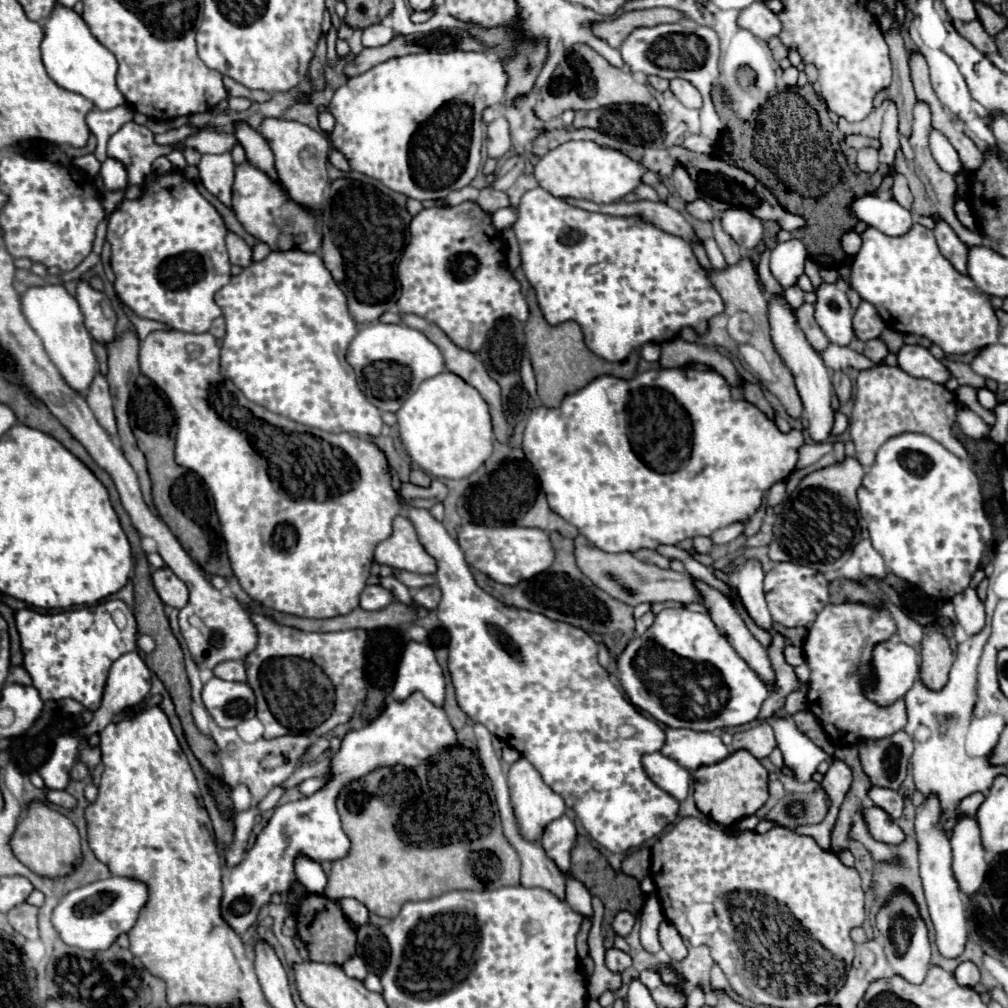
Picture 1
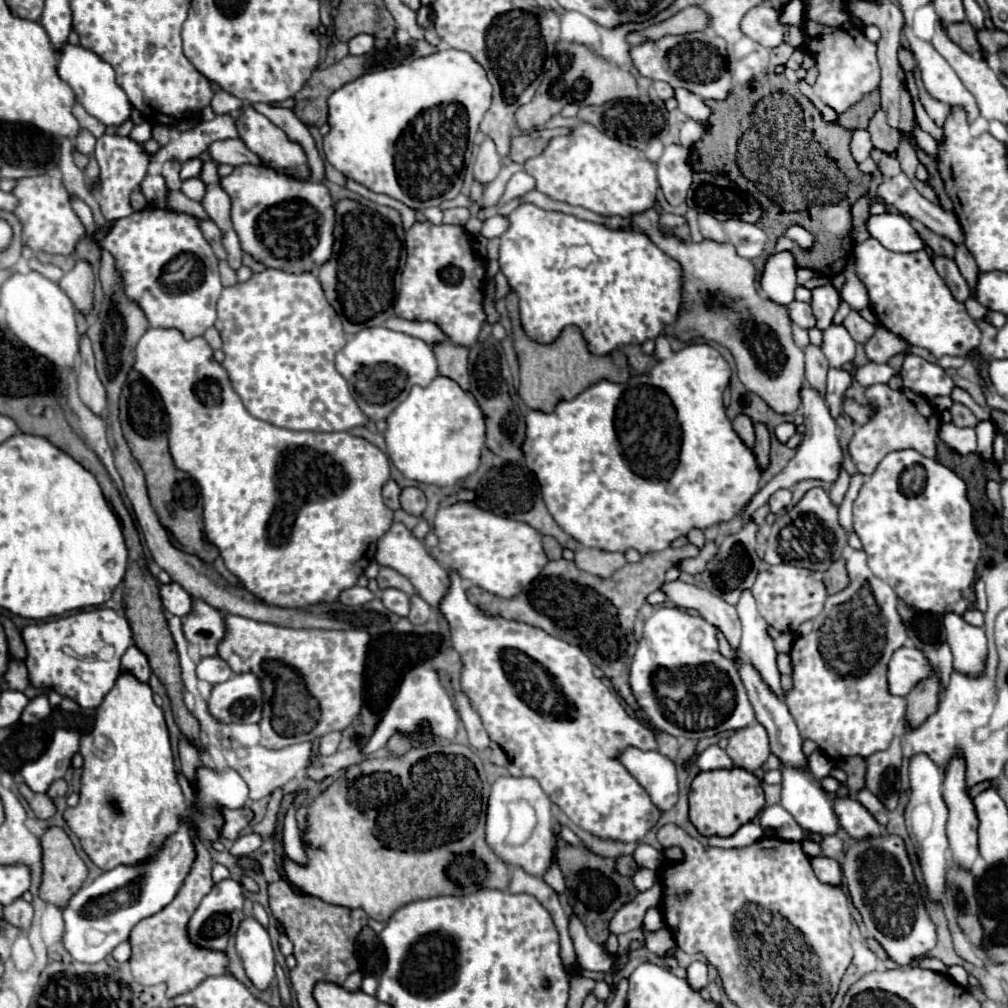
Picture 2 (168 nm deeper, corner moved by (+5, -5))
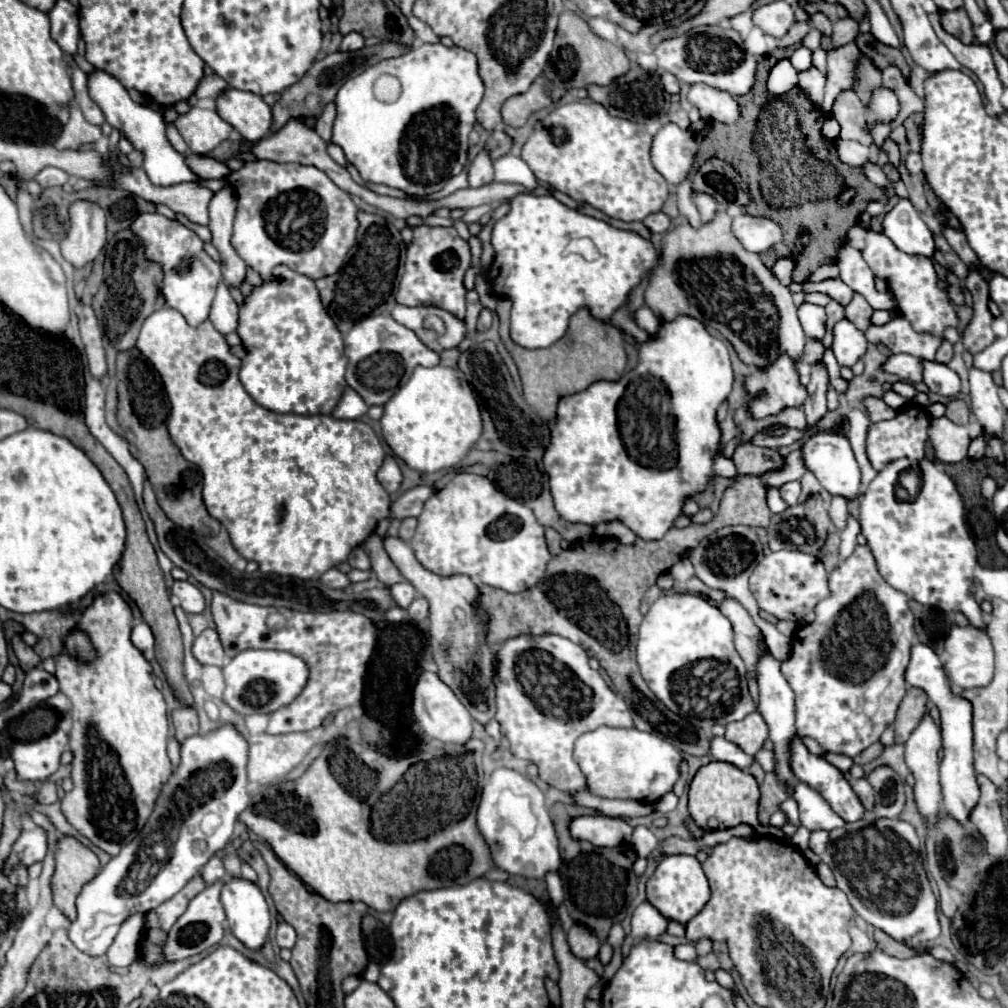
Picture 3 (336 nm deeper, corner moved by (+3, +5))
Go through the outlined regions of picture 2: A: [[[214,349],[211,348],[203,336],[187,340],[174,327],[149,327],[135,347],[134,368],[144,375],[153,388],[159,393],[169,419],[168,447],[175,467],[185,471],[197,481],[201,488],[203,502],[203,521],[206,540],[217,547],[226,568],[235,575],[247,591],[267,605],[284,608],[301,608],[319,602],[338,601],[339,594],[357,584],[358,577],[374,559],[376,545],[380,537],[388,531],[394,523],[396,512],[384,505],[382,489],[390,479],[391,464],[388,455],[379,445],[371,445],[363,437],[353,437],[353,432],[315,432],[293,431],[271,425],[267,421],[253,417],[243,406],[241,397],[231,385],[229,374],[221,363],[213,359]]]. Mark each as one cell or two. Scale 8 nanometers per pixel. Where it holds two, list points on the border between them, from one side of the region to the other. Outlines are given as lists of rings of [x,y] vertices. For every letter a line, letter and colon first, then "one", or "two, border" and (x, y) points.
A: one

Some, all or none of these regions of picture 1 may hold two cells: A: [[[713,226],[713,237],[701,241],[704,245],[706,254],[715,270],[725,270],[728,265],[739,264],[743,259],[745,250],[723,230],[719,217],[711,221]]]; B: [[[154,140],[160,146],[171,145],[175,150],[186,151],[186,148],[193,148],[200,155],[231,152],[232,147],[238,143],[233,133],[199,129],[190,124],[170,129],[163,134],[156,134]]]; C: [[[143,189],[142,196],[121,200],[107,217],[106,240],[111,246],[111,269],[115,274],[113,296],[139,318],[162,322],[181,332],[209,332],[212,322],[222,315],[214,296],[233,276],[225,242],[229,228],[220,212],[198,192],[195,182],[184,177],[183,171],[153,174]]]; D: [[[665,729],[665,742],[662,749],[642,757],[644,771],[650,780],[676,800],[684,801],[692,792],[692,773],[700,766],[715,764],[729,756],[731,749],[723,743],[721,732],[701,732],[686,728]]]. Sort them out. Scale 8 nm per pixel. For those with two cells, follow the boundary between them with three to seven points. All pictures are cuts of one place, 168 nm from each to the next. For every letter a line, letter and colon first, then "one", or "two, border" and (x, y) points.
A: two, border (713, 237), (712, 239), (717, 244), (724, 260), (728, 264)
B: two, border (199, 130), (176, 141), (172, 146)
C: one
D: two, border (658, 751), (669, 759), (673, 759), (683, 765), (691, 773)

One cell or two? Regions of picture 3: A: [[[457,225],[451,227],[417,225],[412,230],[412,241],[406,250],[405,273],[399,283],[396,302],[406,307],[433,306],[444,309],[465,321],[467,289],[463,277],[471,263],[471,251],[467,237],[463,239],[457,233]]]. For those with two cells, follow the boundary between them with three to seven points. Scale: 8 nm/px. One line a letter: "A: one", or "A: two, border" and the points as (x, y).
A: one

